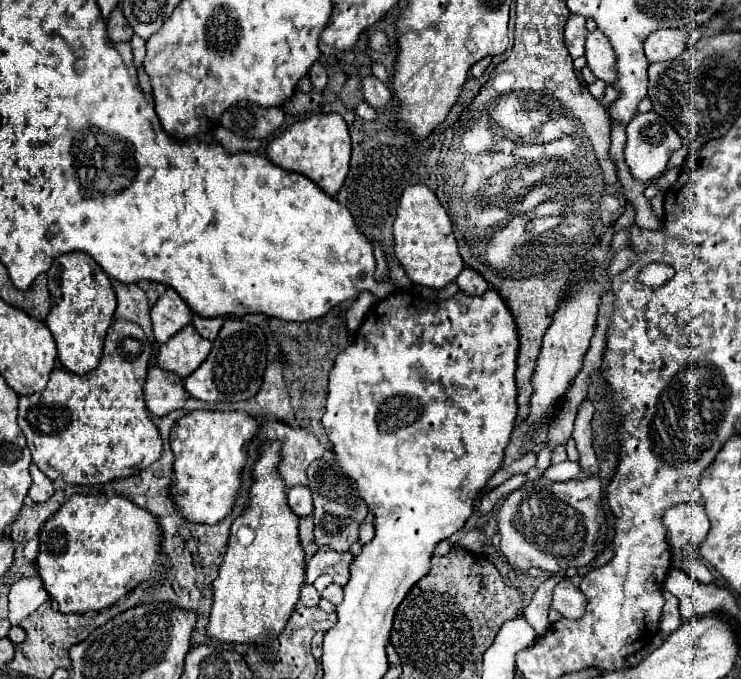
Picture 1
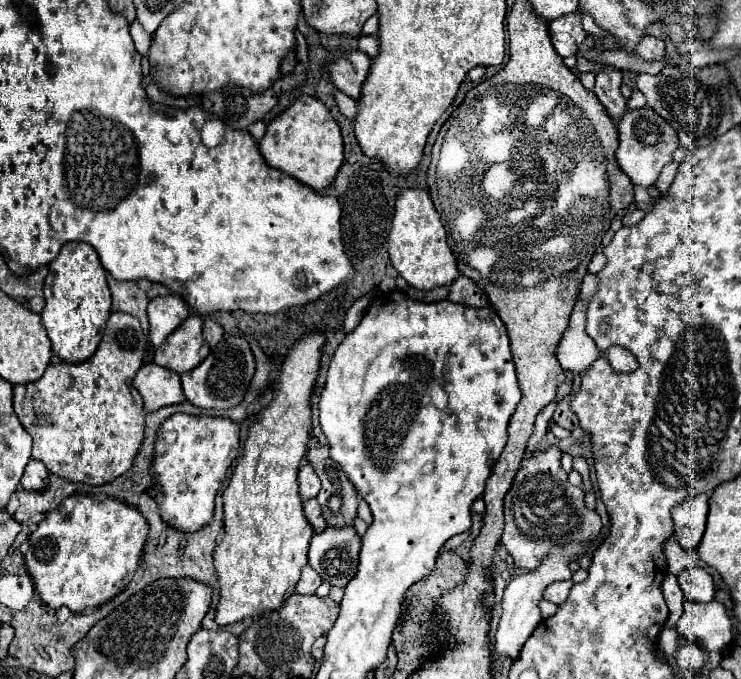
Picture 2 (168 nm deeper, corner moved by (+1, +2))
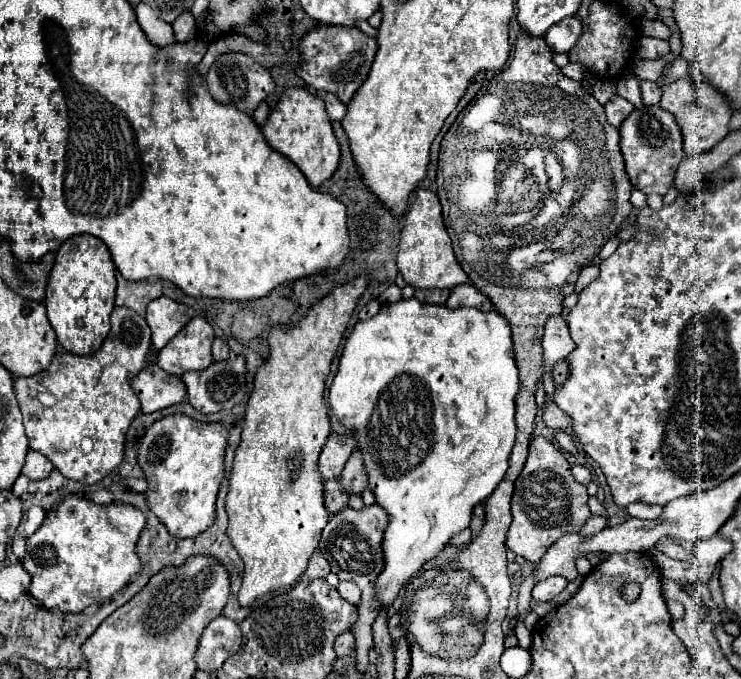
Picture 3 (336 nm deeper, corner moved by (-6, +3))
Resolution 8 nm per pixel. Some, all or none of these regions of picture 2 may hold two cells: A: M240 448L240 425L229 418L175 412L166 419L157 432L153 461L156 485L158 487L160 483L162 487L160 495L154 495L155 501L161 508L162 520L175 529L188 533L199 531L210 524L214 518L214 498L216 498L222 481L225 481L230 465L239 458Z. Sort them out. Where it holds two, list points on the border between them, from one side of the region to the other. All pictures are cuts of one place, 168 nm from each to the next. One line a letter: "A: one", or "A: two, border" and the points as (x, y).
A: one

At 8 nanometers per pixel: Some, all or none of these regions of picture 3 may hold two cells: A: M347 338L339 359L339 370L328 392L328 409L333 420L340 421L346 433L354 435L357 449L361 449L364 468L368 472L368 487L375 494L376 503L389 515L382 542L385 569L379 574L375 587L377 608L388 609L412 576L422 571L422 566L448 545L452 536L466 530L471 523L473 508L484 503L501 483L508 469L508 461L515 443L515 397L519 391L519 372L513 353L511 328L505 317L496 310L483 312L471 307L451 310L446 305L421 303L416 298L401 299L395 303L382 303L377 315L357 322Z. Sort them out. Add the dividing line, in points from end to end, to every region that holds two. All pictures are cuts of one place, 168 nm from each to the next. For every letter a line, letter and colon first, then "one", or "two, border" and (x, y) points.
A: one

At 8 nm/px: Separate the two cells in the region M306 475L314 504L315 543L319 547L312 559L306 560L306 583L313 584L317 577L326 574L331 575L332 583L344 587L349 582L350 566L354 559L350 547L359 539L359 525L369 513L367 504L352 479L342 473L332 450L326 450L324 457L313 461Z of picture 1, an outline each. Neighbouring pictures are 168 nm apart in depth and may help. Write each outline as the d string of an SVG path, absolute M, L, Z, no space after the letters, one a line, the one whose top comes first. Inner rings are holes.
M326 450L324 457L313 461L306 475L314 504L312 516L316 545L333 548L337 552L350 551L350 547L359 539L359 525L369 513L356 484L348 475L342 473L332 450Z
M319 547L312 559L306 560L306 583L313 582L320 575L331 575L332 583L344 587L349 582L350 566L354 557L351 551L337 552L333 548Z

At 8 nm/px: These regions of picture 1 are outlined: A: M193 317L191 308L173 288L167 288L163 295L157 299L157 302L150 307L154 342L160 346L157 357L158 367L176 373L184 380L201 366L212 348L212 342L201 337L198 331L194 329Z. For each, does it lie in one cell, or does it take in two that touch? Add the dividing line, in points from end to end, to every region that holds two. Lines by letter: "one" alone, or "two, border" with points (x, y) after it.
A: two, border (191, 323), (189, 322), (179, 331), (175, 332), (160, 346)

